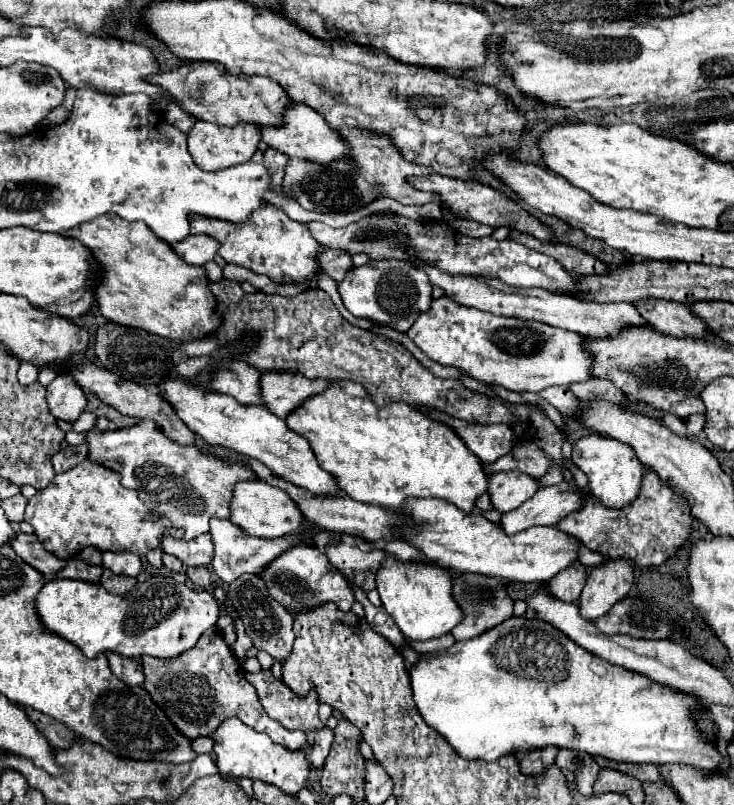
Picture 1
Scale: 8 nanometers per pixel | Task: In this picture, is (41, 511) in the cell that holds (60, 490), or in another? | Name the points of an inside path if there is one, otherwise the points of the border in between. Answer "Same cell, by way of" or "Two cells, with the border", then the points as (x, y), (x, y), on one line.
Same cell, by way of (45, 501)

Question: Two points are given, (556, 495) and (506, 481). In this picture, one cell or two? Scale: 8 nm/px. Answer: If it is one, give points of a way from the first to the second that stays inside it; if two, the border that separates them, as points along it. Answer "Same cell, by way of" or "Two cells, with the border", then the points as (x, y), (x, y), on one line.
Two cells, with the border (502, 514), (515, 510), (518, 506), (524, 504), (541, 487)

